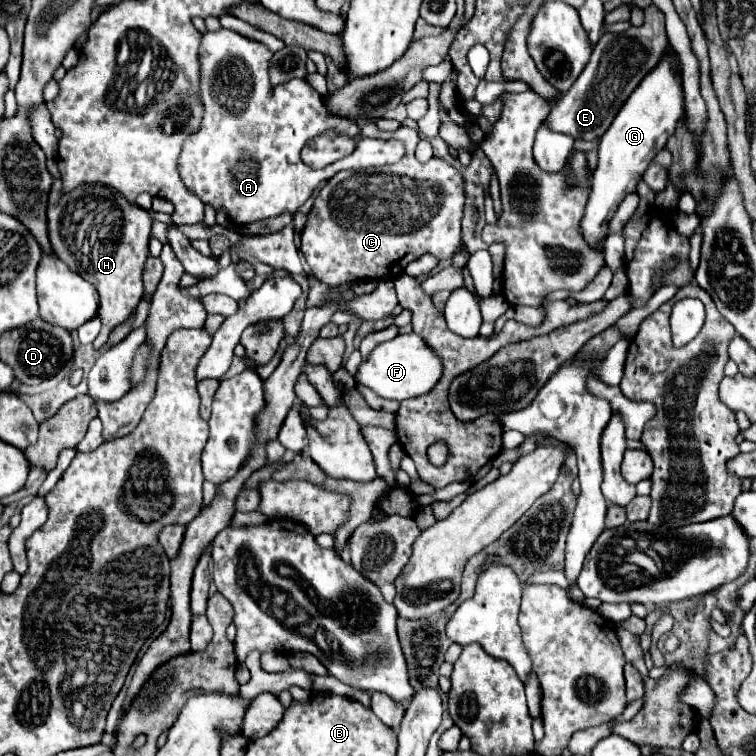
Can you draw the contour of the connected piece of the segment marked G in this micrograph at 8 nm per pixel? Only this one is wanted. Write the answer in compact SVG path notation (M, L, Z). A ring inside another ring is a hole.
M665 52L659 64L641 80L641 86L631 92L627 104L621 106L609 130L601 136L599 142L599 162L593 172L593 186L589 194L589 202L585 208L585 216L581 220L583 236L589 244L599 246L607 234L607 224L617 208L617 204L625 198L625 194L633 192L639 178L651 164L653 156L665 146L669 136L675 132L679 120L685 116L685 96L683 96L683 76L681 62L675 52Z

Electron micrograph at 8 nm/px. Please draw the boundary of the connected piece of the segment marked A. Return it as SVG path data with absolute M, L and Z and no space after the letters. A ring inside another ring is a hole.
M217 30L207 32L201 42L199 60L201 60L201 100L205 104L205 116L201 122L199 132L187 138L181 158L179 158L179 172L183 176L183 182L189 190L193 190L203 202L213 204L213 208L225 206L231 222L237 226L265 220L271 216L277 216L285 210L293 212L311 196L311 192L323 182L333 178L339 170L345 168L369 168L369 166L385 166L397 162L405 150L399 140L373 140L363 138L357 142L355 150L321 168L313 170L301 160L303 146L313 140L313 136L319 136L327 130L337 130L347 136L357 136L359 128L357 124L349 120L335 118L329 114L329 110L323 106L323 98L317 90L313 90L307 80L289 80L281 86L271 86L267 66L269 66L271 50L267 50L263 44L249 40L233 30Z

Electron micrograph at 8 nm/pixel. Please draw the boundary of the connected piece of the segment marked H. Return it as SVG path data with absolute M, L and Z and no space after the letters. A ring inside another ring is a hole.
M55 180L49 192L49 240L57 258L97 288L103 328L93 346L103 348L111 328L125 322L143 296L143 266L149 256L153 218L149 210L129 204L105 184L85 184L73 192L61 192L61 186L61 180Z

